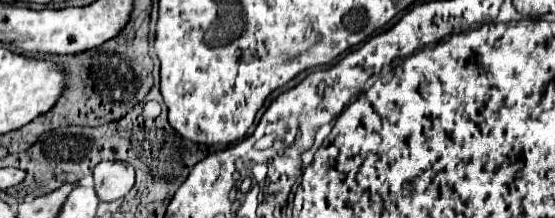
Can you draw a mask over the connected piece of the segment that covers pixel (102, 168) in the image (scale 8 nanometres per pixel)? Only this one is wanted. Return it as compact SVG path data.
M102 161L94 167L94 183L102 201L116 201L132 189L134 167L124 161Z

